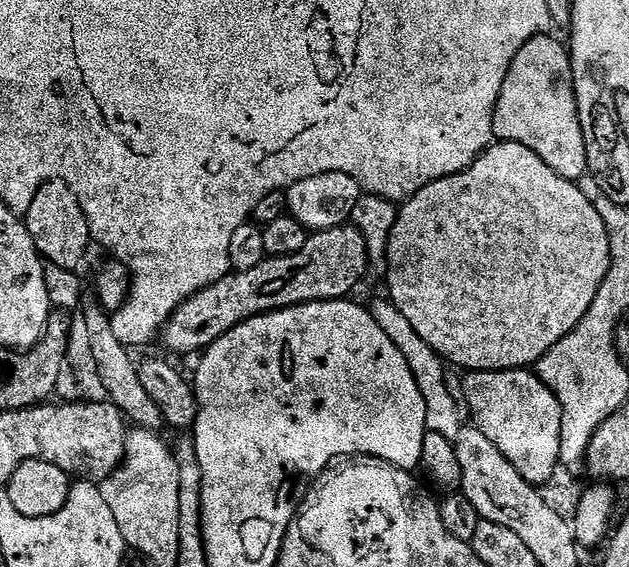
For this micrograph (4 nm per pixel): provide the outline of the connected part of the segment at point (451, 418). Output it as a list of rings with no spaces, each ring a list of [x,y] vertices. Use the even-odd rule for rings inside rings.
[[[382,297],[382,299],[376,300],[374,304],[369,304],[368,310],[374,316],[376,325],[380,325],[380,329],[384,329],[384,333],[388,333],[388,337],[392,337],[392,345],[396,345],[396,349],[400,349],[400,353],[404,353],[404,359],[408,361],[408,365],[420,385],[425,401],[427,430],[439,433],[455,442],[458,433],[464,426],[463,412],[459,400],[457,403],[446,383],[448,367],[442,356],[436,353],[436,349],[432,349],[432,345],[428,345],[428,341],[424,341],[424,337],[420,337],[420,333],[416,333],[416,329],[412,329],[408,317],[404,317],[404,313],[400,313],[400,309],[396,309],[396,305],[390,302],[389,298]]]

